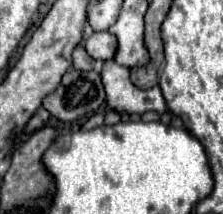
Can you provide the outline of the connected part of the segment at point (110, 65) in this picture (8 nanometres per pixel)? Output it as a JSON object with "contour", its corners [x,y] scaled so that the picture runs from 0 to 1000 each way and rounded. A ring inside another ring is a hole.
{"contour":[[[480,280],[453,327],[462,402],[480,430],[480,486],[525,523],[646,533],[655,523],[740,528],[740,458],[713,402],[677,421],[623,421],[587,393],[583,322],[534,308],[516,280]]]}

